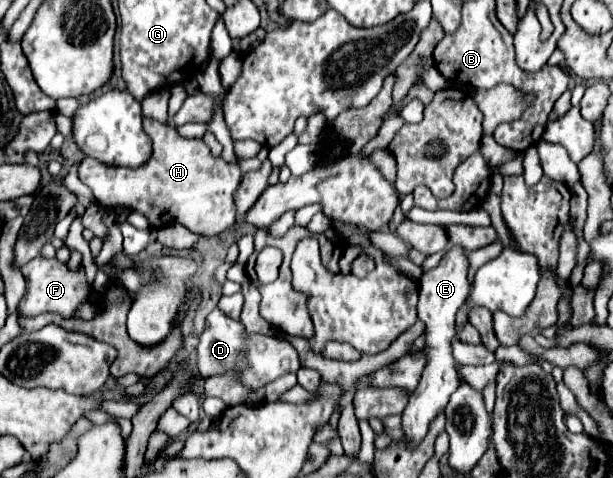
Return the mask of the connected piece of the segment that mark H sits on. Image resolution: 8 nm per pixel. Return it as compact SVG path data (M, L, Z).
M143 118L143 130L153 140L153 154L139 168L115 168L83 158L79 180L93 190L95 198L107 208L123 206L145 214L153 228L179 222L195 234L215 236L233 226L237 220L233 196L242 179L241 168L213 156L203 140L179 136L175 126Z

